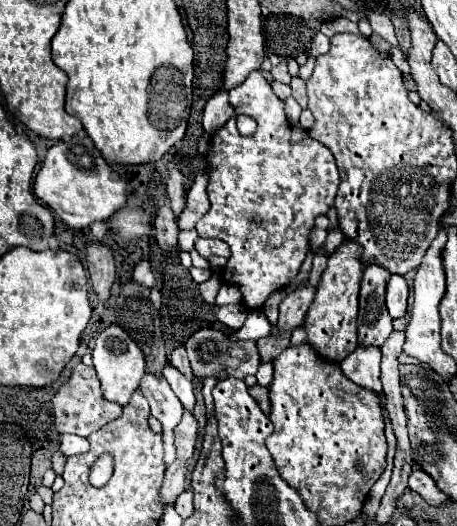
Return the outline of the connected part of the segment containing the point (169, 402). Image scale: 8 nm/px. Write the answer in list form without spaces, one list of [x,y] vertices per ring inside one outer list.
[[[145,374],[145,378],[141,380],[141,392],[151,406],[151,416],[155,416],[163,424],[165,442],[171,440],[173,428],[175,424],[179,424],[183,414],[183,406],[179,398],[173,394],[165,378],[159,378],[153,374]]]

